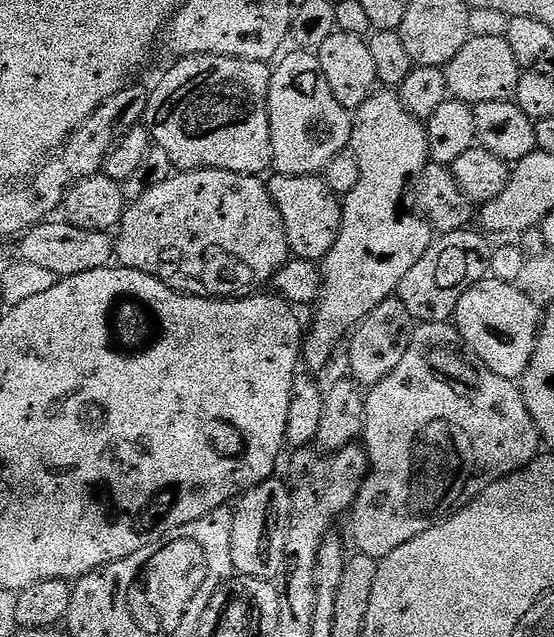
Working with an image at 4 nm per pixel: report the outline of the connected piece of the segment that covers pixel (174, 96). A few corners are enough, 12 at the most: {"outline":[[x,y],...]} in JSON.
{"outline":[[173,61],[143,125],[177,171],[271,171],[269,63]]}

